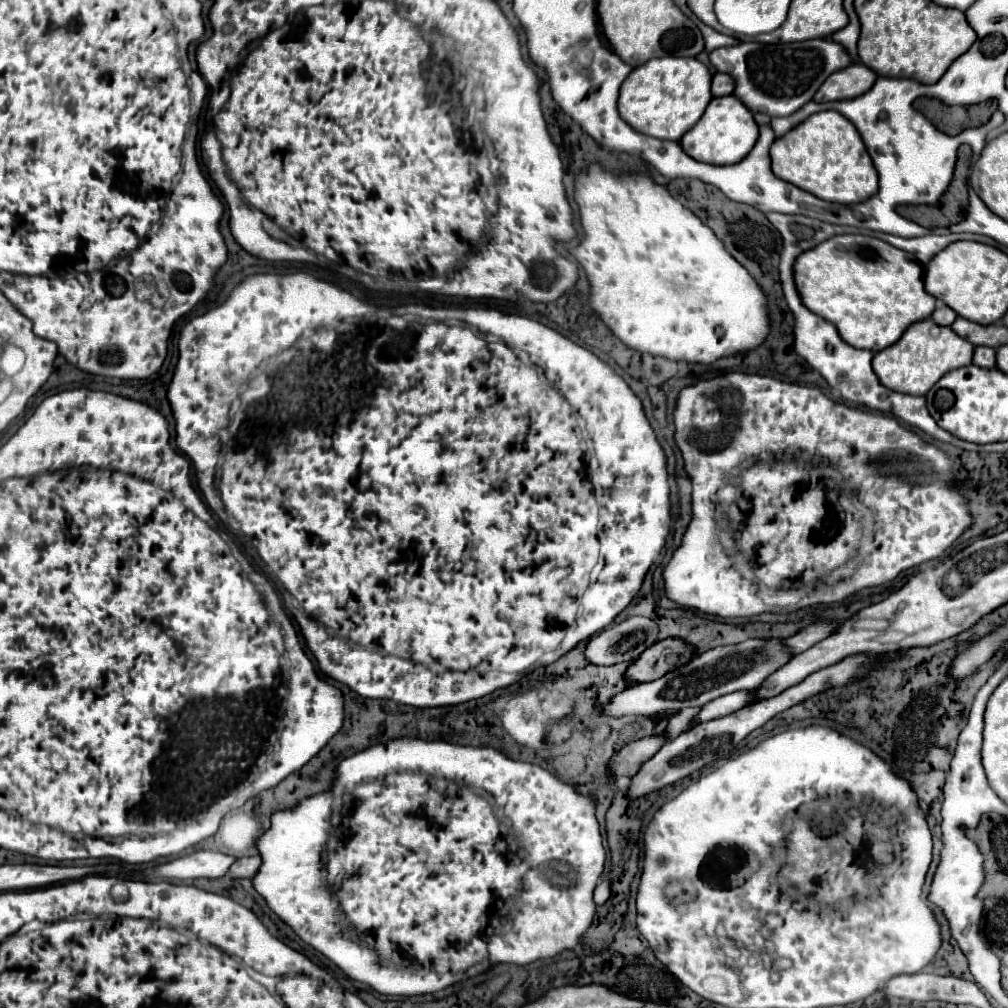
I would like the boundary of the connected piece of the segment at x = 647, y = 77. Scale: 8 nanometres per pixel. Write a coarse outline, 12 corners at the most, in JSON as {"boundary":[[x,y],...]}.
{"boundary":[[656,58],[622,84],[638,132],[684,136],[712,100],[696,58]]}

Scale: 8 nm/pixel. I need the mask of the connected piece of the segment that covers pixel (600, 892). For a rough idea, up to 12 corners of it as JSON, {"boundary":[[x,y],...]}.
{"boundary":[[604,880],[594,890],[594,904],[602,906],[610,896],[610,880]]}

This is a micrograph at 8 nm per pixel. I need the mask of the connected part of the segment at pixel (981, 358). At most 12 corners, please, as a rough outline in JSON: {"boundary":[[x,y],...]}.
{"boundary":[[988,346],[974,350],[974,364],[980,368],[996,368],[996,350]]}

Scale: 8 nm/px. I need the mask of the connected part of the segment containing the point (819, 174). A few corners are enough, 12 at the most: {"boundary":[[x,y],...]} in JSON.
{"boundary":[[834,110],[774,140],[778,178],[828,202],[878,192],[858,130]]}

